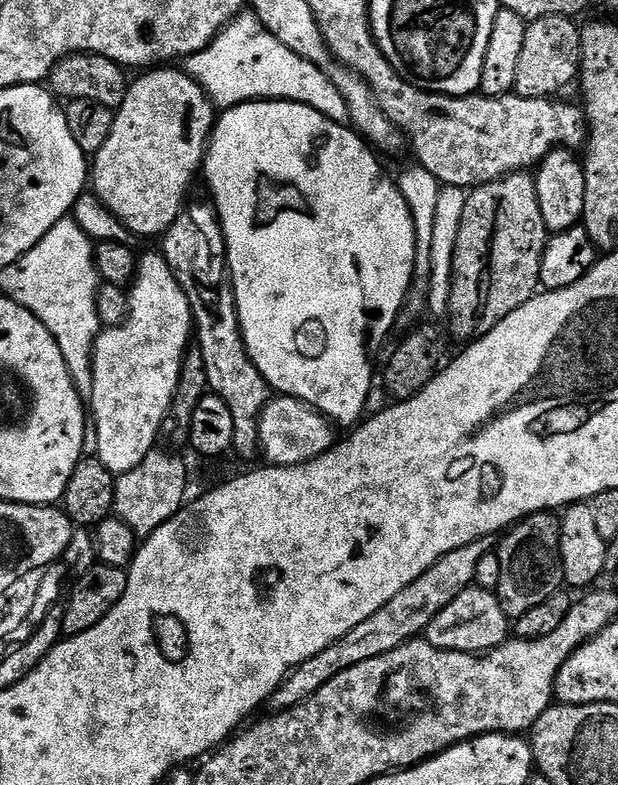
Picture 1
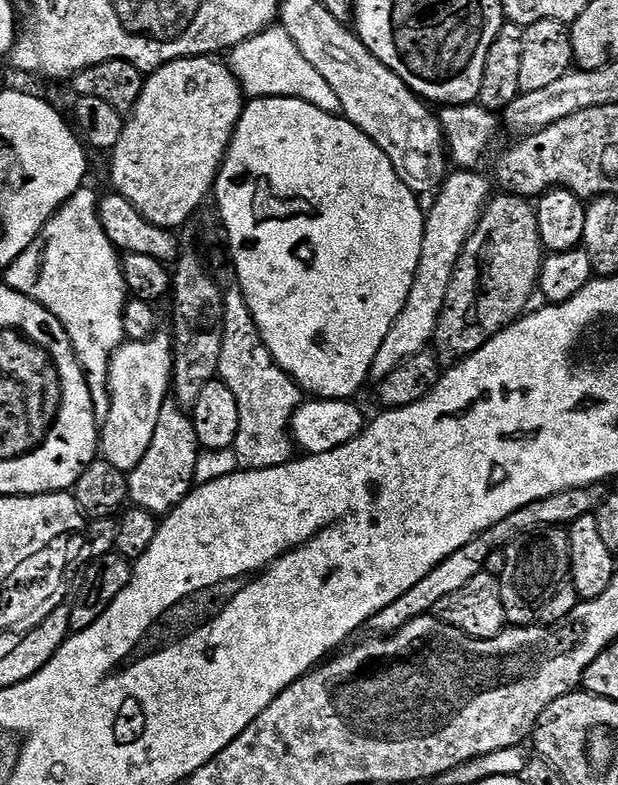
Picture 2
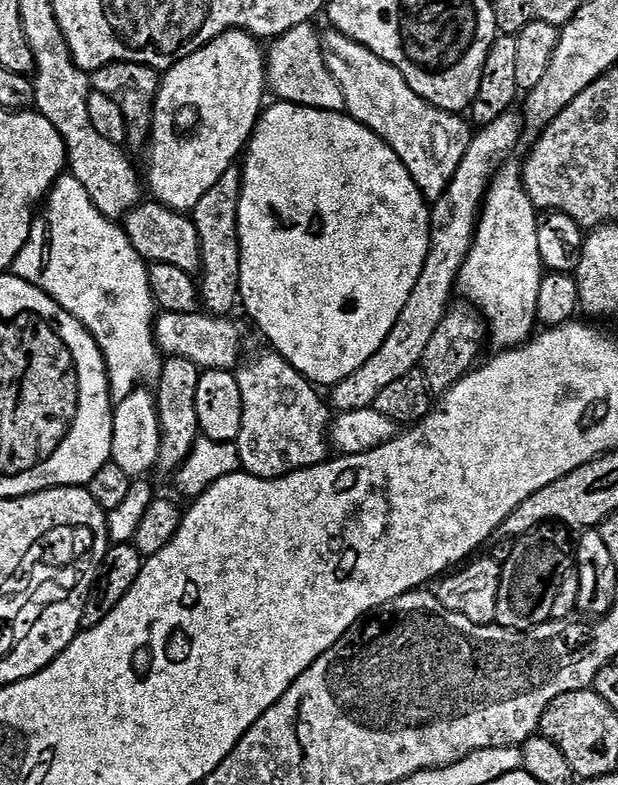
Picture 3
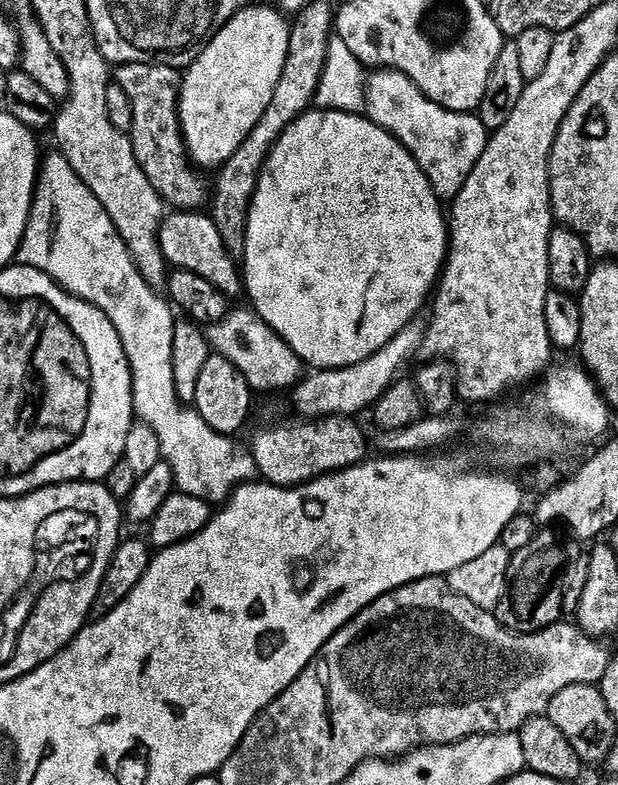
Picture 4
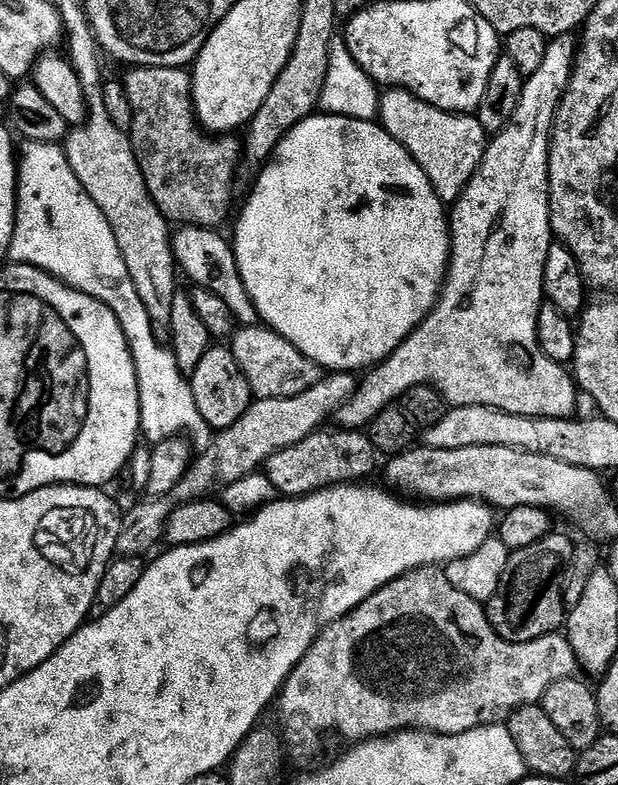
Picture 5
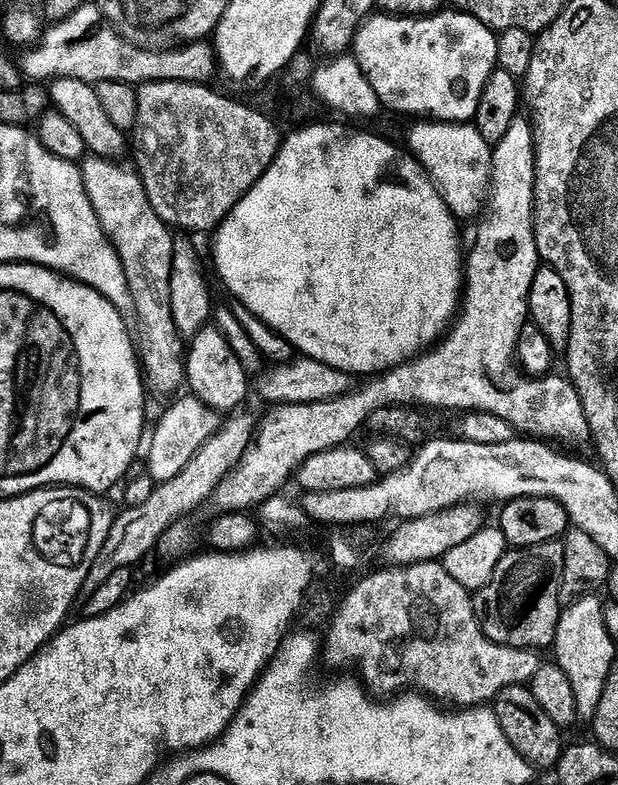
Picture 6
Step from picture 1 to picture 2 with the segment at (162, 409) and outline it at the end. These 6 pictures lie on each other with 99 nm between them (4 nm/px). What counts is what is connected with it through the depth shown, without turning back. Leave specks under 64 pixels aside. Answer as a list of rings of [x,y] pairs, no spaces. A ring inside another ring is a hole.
[[[164,330],[157,331],[156,335],[149,340],[128,340],[117,348],[115,354],[112,356],[112,363],[110,365],[110,391],[112,397],[110,398],[110,414],[102,422],[102,431],[100,434],[100,448],[102,449],[103,459],[108,460],[111,466],[116,466],[118,470],[124,473],[130,473],[134,470],[134,466],[138,466],[138,462],[142,462],[142,458],[146,454],[146,450],[150,450],[150,442],[154,438],[154,426],[158,426],[158,418],[162,414],[162,406],[169,399],[170,385],[172,383],[172,357],[174,355],[174,340],[171,335],[168,336]]]

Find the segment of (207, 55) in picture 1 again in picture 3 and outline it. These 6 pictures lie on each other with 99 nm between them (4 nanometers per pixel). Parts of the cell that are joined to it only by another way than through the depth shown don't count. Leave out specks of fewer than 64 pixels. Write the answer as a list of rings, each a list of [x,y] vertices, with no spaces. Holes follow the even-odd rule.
[[[311,23],[294,26],[289,32],[283,32],[271,41],[272,49],[266,52],[266,84],[269,89],[277,92],[281,101],[298,104],[302,108],[319,108],[321,112],[344,112],[344,95],[330,74],[328,63],[324,61],[325,51],[322,47],[321,33],[312,29]]]

